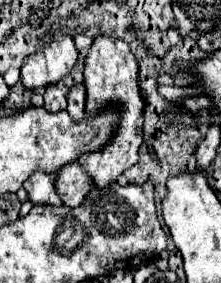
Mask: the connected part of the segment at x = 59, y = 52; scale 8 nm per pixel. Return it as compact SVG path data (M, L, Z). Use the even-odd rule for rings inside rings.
M60 36L50 42L40 52L34 52L24 58L22 64L22 82L26 88L46 88L52 82L60 82L70 74L78 60L78 50L72 36Z

